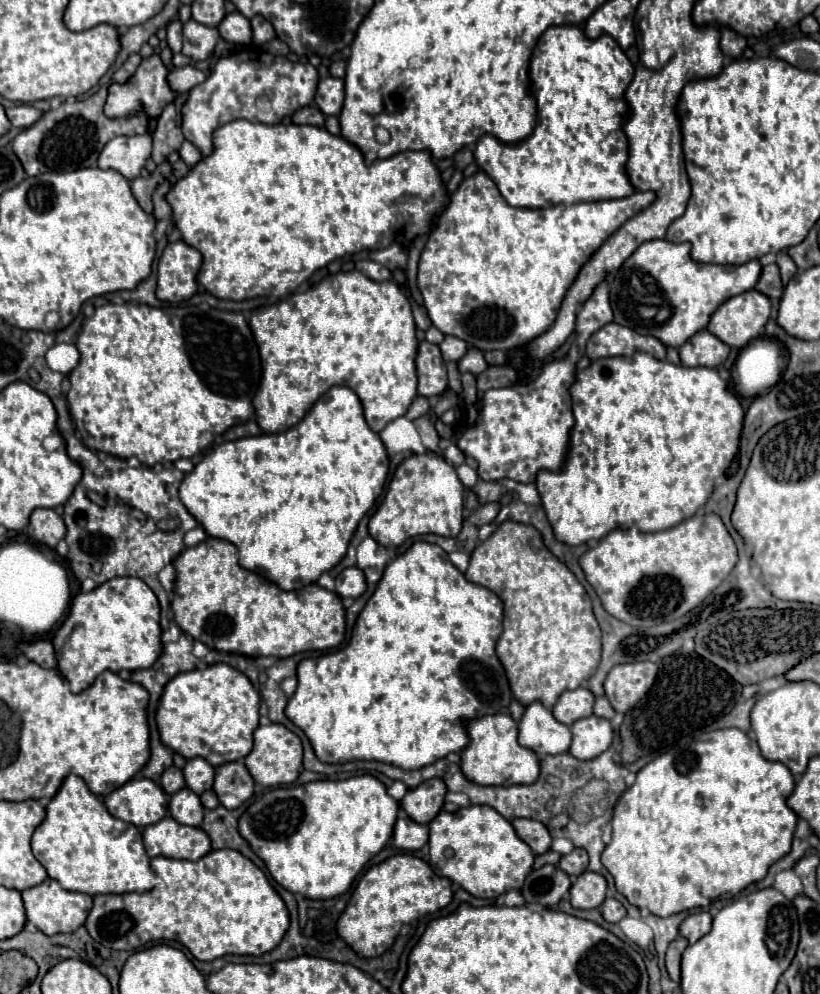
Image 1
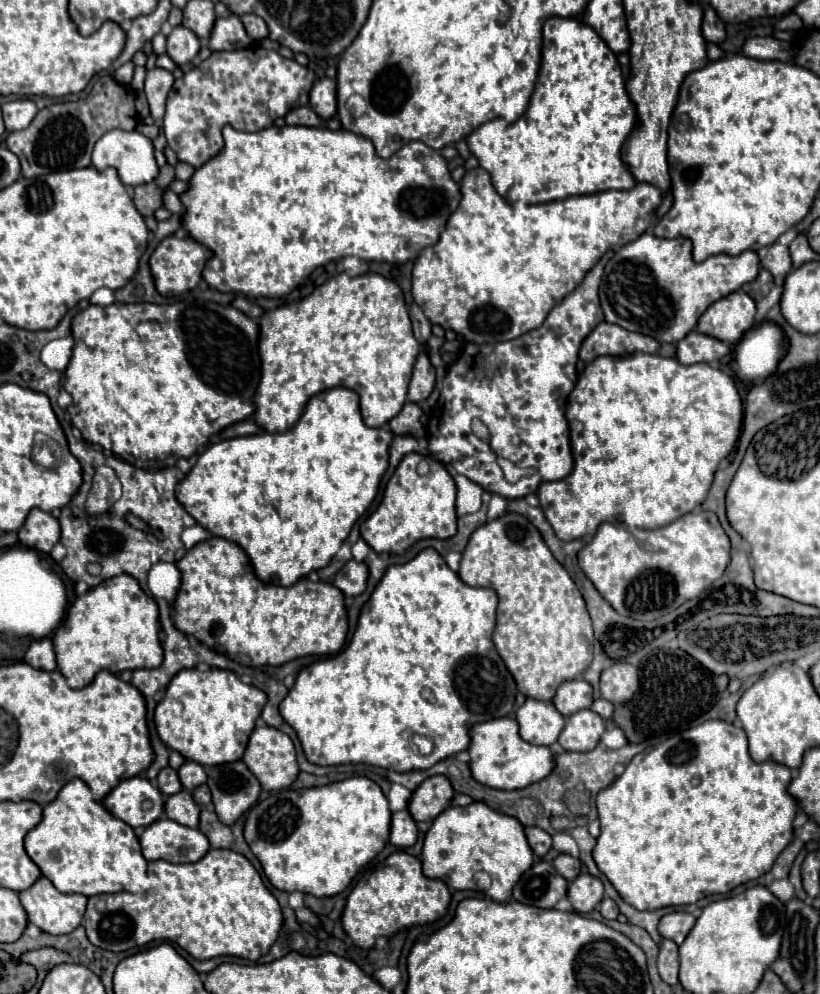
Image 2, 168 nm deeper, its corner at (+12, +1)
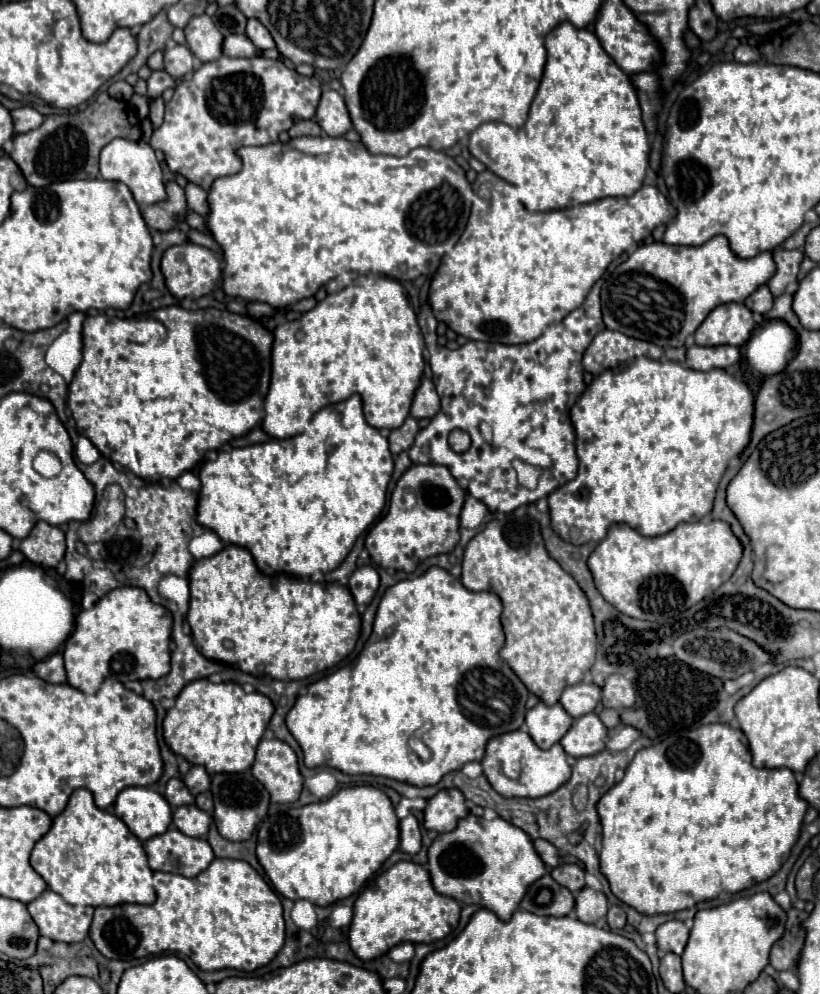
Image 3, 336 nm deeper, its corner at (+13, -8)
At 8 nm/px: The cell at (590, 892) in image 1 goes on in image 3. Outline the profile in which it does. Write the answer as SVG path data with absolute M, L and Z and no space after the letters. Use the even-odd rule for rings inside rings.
M586 886L576 894L574 912L576 912L578 920L582 920L586 924L596 924L598 920L602 920L606 916L606 910L608 910L608 902L602 892L596 892Z

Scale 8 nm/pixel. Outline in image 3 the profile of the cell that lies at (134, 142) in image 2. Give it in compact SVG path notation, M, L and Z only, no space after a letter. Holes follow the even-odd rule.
M116 138L110 144L106 144L100 152L100 176L104 180L124 182L130 188L130 192L134 194L134 200L138 202L140 208L166 198L164 182L162 182L162 168L156 160L156 154L154 154L152 146L146 144L144 140L132 142L132 140Z

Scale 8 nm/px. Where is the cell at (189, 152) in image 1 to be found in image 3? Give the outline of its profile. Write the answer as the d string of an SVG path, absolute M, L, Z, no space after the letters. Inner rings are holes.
M188 182L186 184L186 200L188 200L188 208L198 212L200 216L206 216L208 214L208 204L206 204L206 192L194 184L194 182Z

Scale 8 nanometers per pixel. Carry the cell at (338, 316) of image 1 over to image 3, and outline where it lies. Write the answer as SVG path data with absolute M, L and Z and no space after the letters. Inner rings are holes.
M374 274L360 276L358 280L354 280L344 290L340 290L336 294L328 294L310 312L302 314L300 320L292 320L292 322L286 322L286 324L276 326L276 330L274 330L274 342L272 342L272 378L270 378L270 390L268 390L266 398L264 398L262 430L270 438L290 438L290 436L296 436L296 434L300 434L304 430L304 426L310 422L310 418L320 408L324 408L328 404L336 404L340 400L346 400L352 394L360 394L362 396L364 416L366 416L366 422L372 428L378 428L378 430L394 430L394 428L400 428L402 422L406 420L408 412L410 412L410 404L412 404L414 390L420 386L420 380L422 380L422 370L424 370L424 354L422 352L424 352L424 340L422 340L420 328L418 328L418 322L416 322L416 314L414 314L414 310L410 308L408 300L406 300L406 294L404 294L402 284L396 282L396 280L392 280L392 278L386 278L386 276L374 276Z

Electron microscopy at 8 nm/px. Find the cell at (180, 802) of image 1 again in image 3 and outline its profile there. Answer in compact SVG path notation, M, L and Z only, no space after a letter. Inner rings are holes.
M186 804L172 812L172 826L184 832L186 836L194 836L194 838L206 836L210 822L212 822L210 814L200 810L196 804Z

